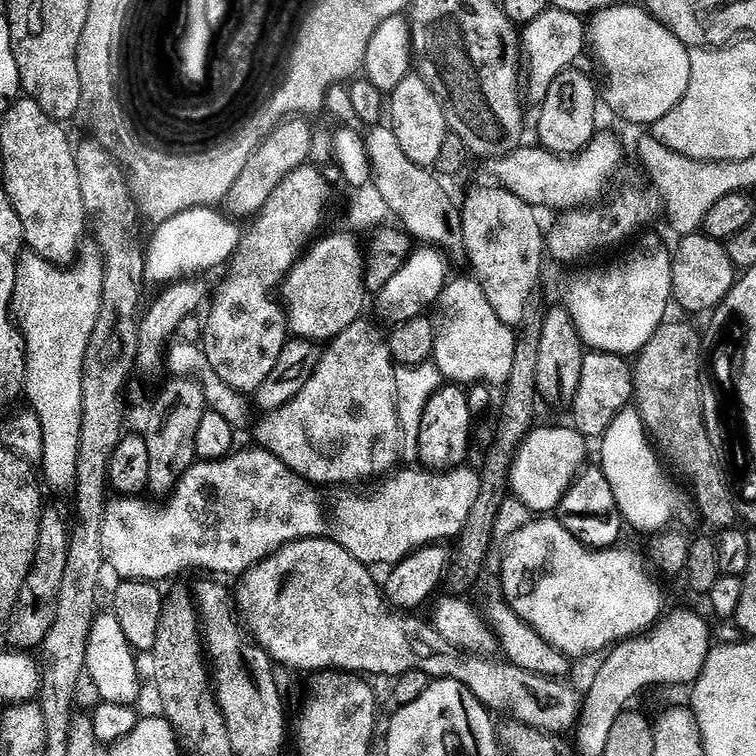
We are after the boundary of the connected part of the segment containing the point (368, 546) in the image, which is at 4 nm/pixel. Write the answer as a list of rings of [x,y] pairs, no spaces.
[[[412,466],[406,468],[399,478],[392,480],[393,478],[387,479],[384,483],[386,483],[382,489],[380,489],[376,494],[364,498],[362,496],[356,496],[349,500],[347,506],[340,506],[336,510],[336,522],[338,524],[338,532],[336,539],[337,542],[344,548],[350,555],[355,559],[360,561],[363,564],[368,565],[370,568],[375,568],[375,566],[386,566],[388,568],[393,567],[399,564],[401,561],[405,559],[405,557],[412,555],[413,552],[425,546],[432,546],[439,542],[444,542],[440,540],[448,540],[450,538],[458,538],[461,535],[461,532],[465,528],[465,524],[468,520],[468,516],[470,516],[470,511],[472,510],[475,502],[477,502],[479,498],[479,494],[481,494],[481,482],[479,475],[474,471],[474,473],[470,472],[467,474],[466,478],[462,476],[456,476],[460,474],[455,474],[452,472],[438,472],[434,473],[428,471],[427,469]]]

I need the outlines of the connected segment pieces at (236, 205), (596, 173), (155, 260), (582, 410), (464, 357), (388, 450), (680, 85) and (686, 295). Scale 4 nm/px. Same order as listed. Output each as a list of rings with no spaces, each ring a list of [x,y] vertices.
[[[294,118],[286,120],[269,134],[267,140],[263,141],[256,151],[252,153],[246,166],[243,167],[242,174],[235,179],[234,186],[230,187],[229,194],[223,200],[223,207],[227,215],[247,221],[254,218],[270,202],[270,194],[278,190],[278,186],[296,168],[305,165],[310,159],[311,138],[313,129],[305,119]]]
[[[604,130],[597,131],[592,140],[575,154],[549,152],[539,146],[521,146],[508,155],[510,156],[505,155],[499,161],[499,183],[537,210],[583,209],[585,206],[595,205],[600,200],[599,196],[611,186],[612,179],[619,174],[620,167],[624,164],[624,148],[620,145],[619,138]]]
[[[215,207],[188,209],[155,227],[148,254],[145,253],[144,277],[147,283],[181,281],[184,276],[220,267],[231,259],[240,244],[241,231],[234,230],[229,219]]]
[[[589,351],[582,362],[581,381],[576,396],[570,401],[572,407],[571,427],[586,438],[603,437],[604,431],[614,422],[618,413],[633,403],[634,368],[625,357],[614,352]]]
[[[449,279],[440,289],[440,298],[434,305],[436,341],[432,360],[445,381],[468,384],[499,384],[504,386],[514,365],[517,333],[513,325],[502,322],[494,314],[494,306],[486,298],[480,281]]]
[[[361,318],[338,334],[323,349],[320,364],[301,392],[288,404],[269,411],[256,428],[259,447],[272,452],[291,472],[313,485],[356,484],[371,476],[384,478],[396,463],[401,463],[402,437],[396,409],[397,365],[388,349],[385,333],[380,333],[381,329],[373,324],[368,318]]]
[[[613,2],[608,8],[602,8],[599,12],[591,17],[592,20],[592,52],[596,55],[598,63],[604,67],[604,76],[608,79],[608,96],[612,100],[644,100],[644,104],[620,104],[616,108],[616,112],[624,120],[629,120],[632,124],[645,124],[651,126],[657,124],[662,118],[666,118],[666,114],[670,114],[670,110],[674,110],[682,102],[682,98],[688,89],[688,83],[691,78],[691,58],[689,56],[689,49],[677,38],[671,29],[664,24],[664,22],[657,18],[647,7],[639,8],[636,4],[620,4],[620,2]]]
[[[703,234],[683,237],[672,252],[672,300],[688,312],[704,312],[723,302],[738,279],[738,269],[728,257],[727,247],[721,241]]]

